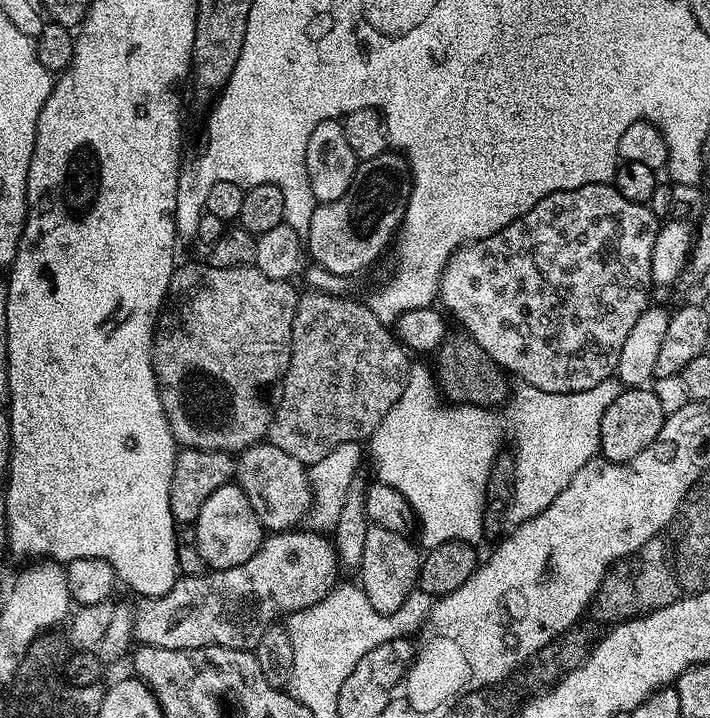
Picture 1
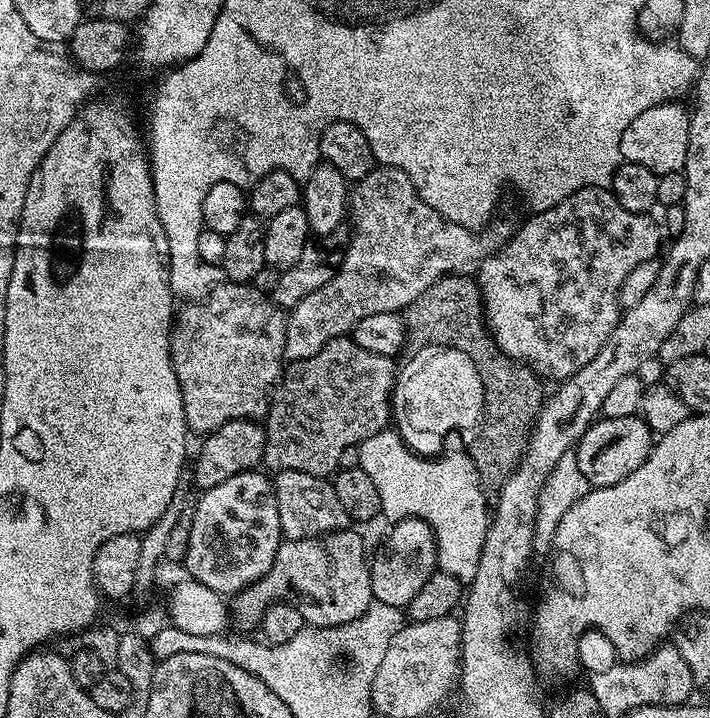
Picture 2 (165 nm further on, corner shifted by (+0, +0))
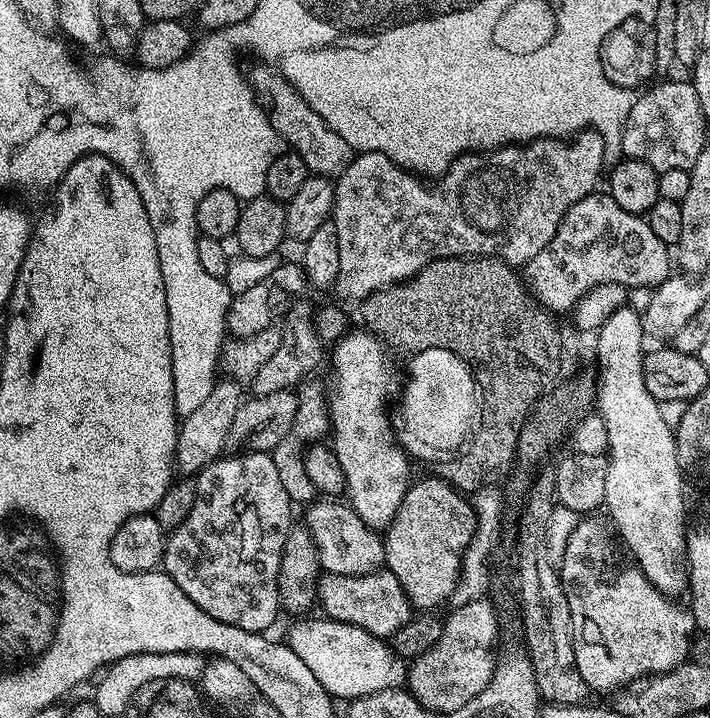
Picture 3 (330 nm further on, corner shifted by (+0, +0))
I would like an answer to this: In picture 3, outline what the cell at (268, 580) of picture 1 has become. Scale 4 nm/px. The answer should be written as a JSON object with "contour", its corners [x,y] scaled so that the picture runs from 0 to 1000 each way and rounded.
{"contour":[[[545,794],[518,797],[514,802],[483,802],[469,797],[452,801],[445,809],[445,834],[463,864],[497,869],[537,889],[551,889],[583,857],[582,844],[561,805]]]}

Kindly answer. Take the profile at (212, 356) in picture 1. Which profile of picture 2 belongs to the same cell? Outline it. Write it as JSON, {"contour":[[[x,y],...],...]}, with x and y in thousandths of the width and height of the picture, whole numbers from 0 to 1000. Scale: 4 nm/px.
{"contour":[[[317,393],[308,396],[294,412],[275,421],[265,421],[258,425],[259,430],[246,436],[242,448],[242,469],[239,471],[239,493],[242,494],[242,508],[245,510],[245,521],[251,526],[251,538],[256,543],[256,565],[262,577],[262,588],[266,597],[272,603],[292,604],[307,599],[313,593],[318,593],[318,588],[330,588],[331,585],[358,585],[365,586],[368,582],[376,581],[377,568],[383,563],[383,547],[389,545],[401,517],[403,497],[403,454],[406,443],[401,430],[393,429],[382,411],[376,405],[365,407],[361,398],[355,396],[328,396]]]}

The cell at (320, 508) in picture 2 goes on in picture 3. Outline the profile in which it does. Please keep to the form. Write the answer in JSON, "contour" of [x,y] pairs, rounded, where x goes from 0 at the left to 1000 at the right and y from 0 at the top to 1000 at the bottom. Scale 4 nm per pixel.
{"contour":[[[451,694],[432,703],[427,728],[442,749],[452,792],[483,802],[514,802],[542,790],[541,755],[537,745],[504,721],[489,701],[468,694]]]}

